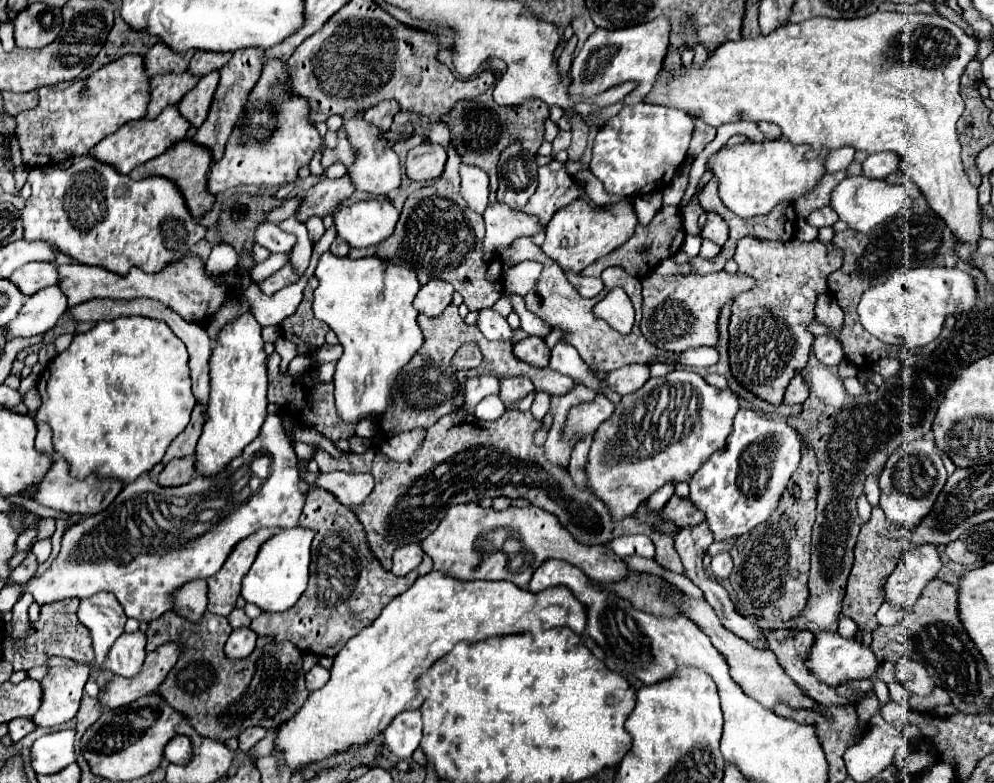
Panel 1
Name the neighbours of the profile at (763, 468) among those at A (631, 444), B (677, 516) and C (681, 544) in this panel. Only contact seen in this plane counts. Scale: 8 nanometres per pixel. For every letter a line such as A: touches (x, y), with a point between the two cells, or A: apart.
A: touches (717, 449)
B: touches (697, 507)
C: touches (709, 528)

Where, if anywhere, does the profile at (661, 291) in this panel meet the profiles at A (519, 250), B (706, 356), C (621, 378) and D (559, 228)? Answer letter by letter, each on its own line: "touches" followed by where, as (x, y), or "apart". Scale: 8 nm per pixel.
A: touches (640, 328)
B: touches (696, 347)
C: apart
D: apart

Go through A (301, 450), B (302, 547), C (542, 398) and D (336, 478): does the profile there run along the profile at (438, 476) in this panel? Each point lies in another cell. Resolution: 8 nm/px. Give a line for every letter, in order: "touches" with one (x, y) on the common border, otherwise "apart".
A: touches (314, 452)
B: apart
C: touches (534, 416)
D: touches (356, 472)

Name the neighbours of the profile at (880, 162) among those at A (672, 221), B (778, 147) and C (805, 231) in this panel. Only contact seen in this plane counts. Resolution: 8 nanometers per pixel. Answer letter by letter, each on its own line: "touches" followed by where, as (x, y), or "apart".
A: apart
B: apart
C: apart

